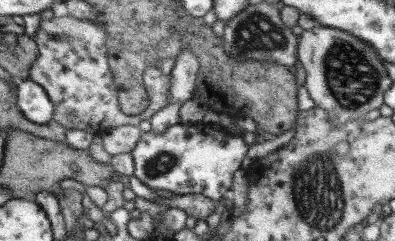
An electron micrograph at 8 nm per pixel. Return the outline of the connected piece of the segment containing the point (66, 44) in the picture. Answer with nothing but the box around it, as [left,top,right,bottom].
[31,16,171,135]

